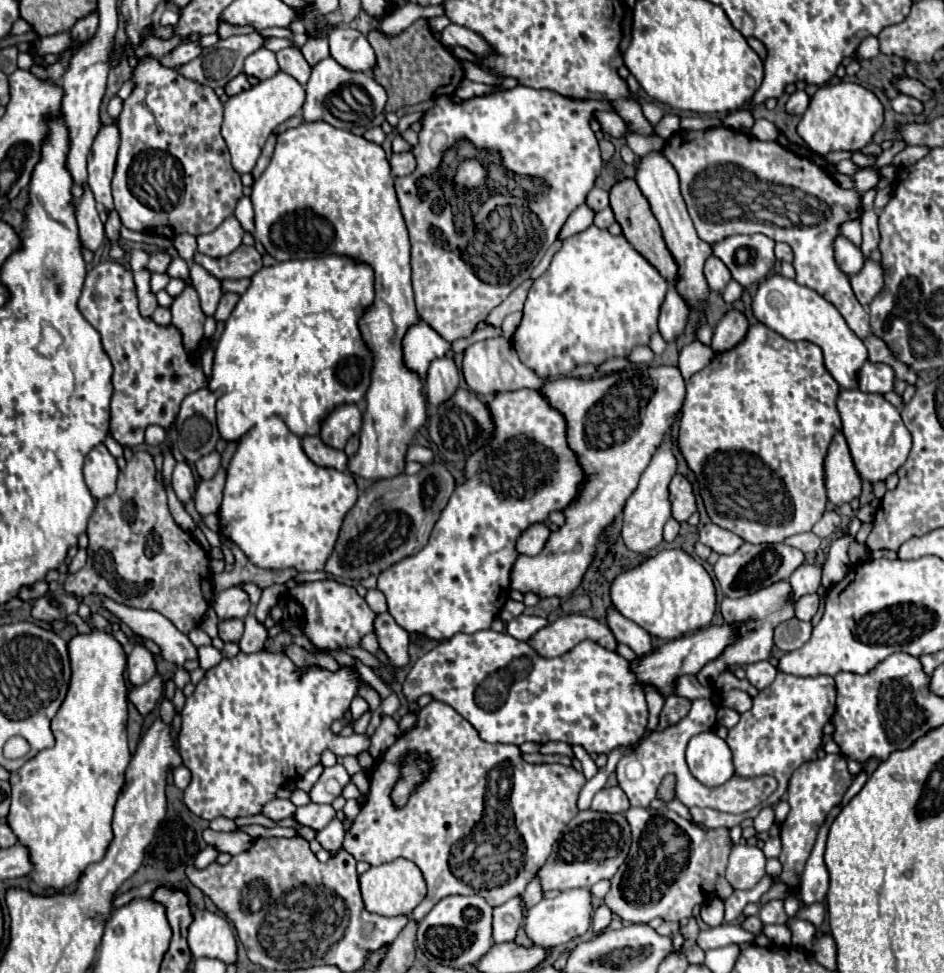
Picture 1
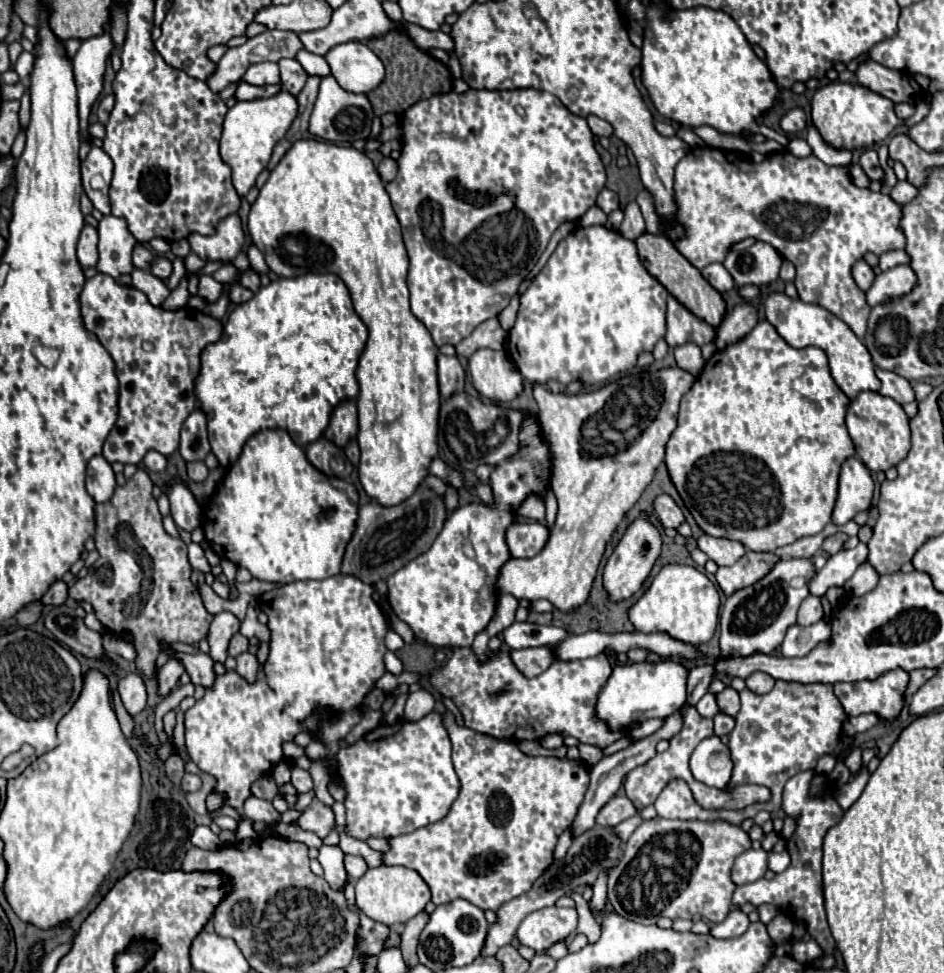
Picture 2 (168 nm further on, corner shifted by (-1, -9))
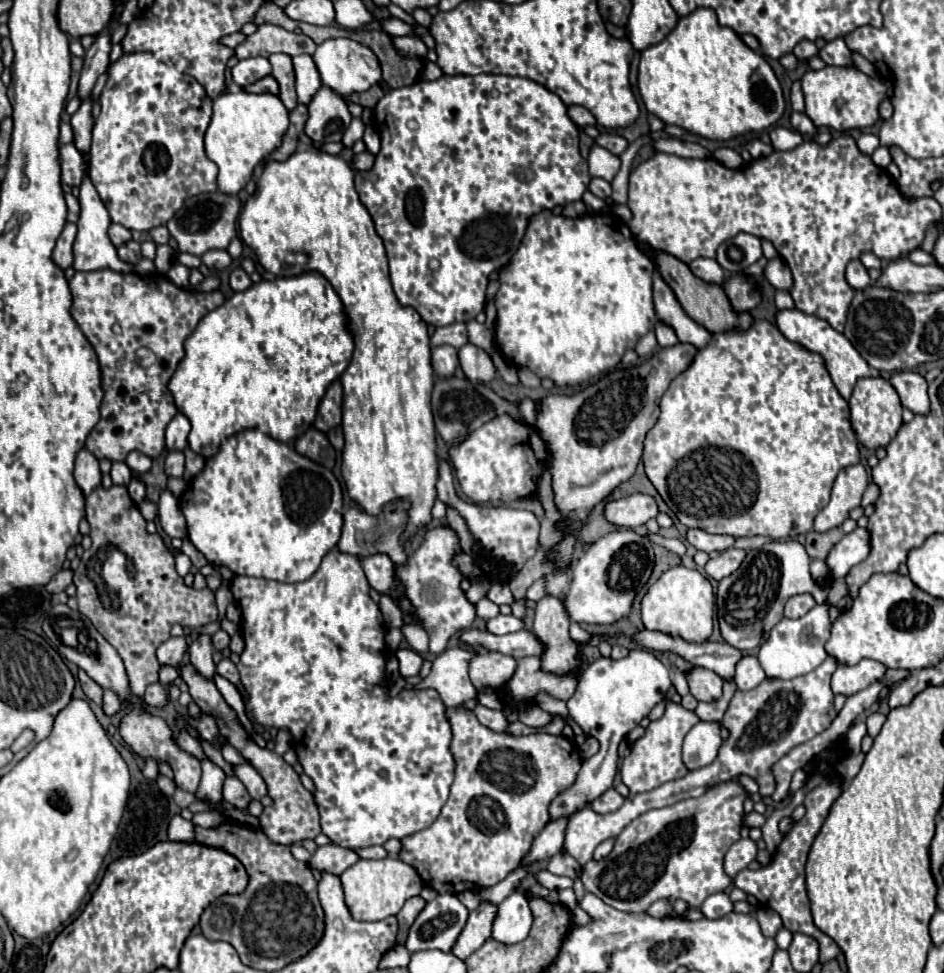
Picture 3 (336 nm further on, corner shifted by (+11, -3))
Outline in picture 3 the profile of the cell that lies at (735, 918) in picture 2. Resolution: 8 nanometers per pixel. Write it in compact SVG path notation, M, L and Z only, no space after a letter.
M723 891L709 895L709 897L703 901L703 905L701 905L701 913L703 913L707 919L719 919L719 917L731 913L731 911L733 911L733 903L731 903L729 895L723 893Z

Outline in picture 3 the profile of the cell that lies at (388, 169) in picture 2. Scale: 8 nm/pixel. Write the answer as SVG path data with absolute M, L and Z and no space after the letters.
M363 151L359 155L353 155L351 169L355 169L355 171L367 171L367 169L373 167L373 161L375 161L375 157L369 151Z

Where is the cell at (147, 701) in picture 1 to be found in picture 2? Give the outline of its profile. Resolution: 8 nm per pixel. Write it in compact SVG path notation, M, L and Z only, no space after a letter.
M169 659L169 661L159 669L159 673L157 673L157 685L159 685L157 693L159 693L161 697L169 695L171 689L179 683L179 677L181 677L183 671L185 671L185 669L183 669L183 665L181 665L179 661Z

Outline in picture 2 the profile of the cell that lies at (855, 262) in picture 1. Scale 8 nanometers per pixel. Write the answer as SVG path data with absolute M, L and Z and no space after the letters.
M861 259L861 261L857 261L855 265L853 265L853 269L851 269L851 273L853 273L853 279L855 279L855 283L857 283L857 287L859 289L863 289L863 291L867 291L869 287L871 287L871 283L873 283L873 279L875 279L875 273L873 273L873 269Z

